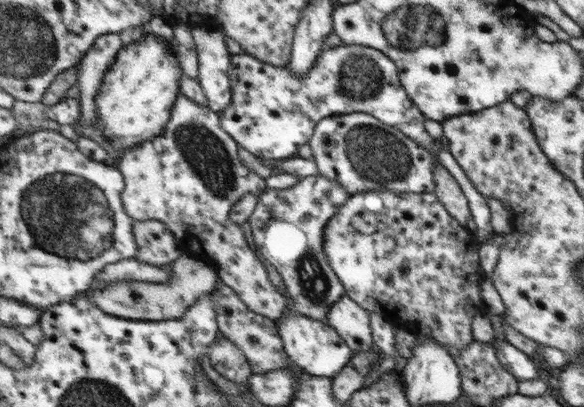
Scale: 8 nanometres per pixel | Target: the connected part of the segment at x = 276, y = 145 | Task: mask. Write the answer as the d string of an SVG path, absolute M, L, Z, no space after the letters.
M342 43L322 51L310 73L298 78L290 70L290 65L273 66L250 54L233 54L228 72L232 103L225 110L218 111L218 114L226 133L237 141L239 147L258 158L276 162L295 157L301 146L309 143L317 124L326 117L368 113L386 125L402 130L418 146L438 155L441 164L460 183L462 193L468 199L472 219L478 227L478 241L484 241L484 237L493 234L487 200L476 190L456 158L449 151L441 151L435 145L434 138L424 129L425 114L406 93L396 63L386 55L373 46Z

